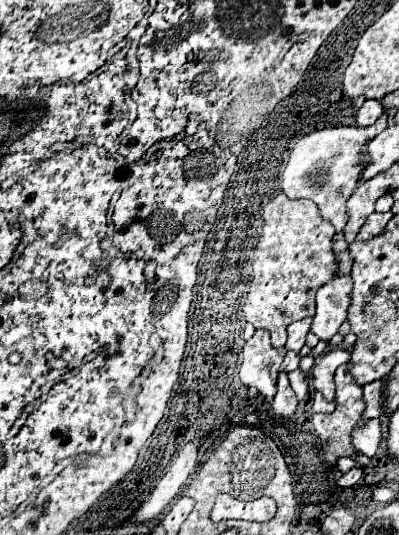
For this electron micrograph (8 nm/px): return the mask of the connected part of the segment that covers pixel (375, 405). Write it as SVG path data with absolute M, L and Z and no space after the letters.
M382 381L368 383L362 387L362 391L364 391L364 403L366 403L362 417L364 419L380 417L382 415Z

